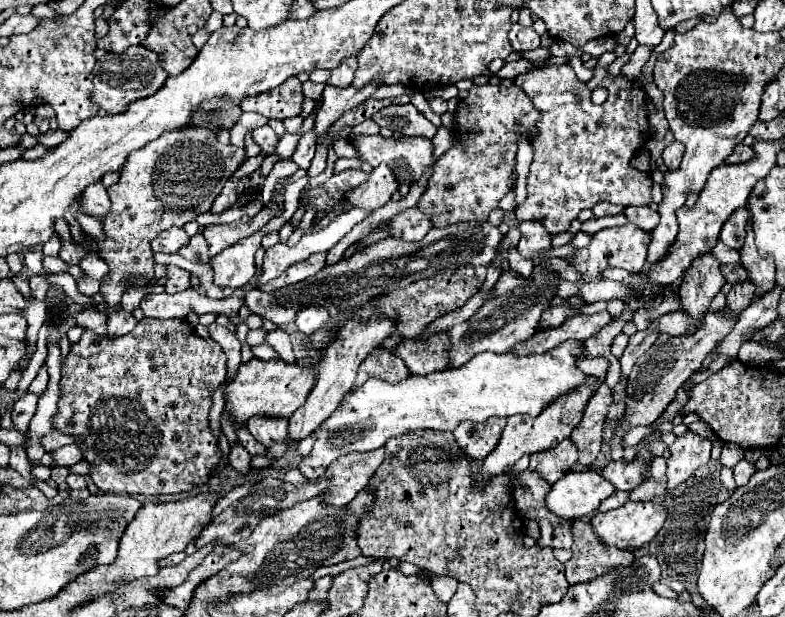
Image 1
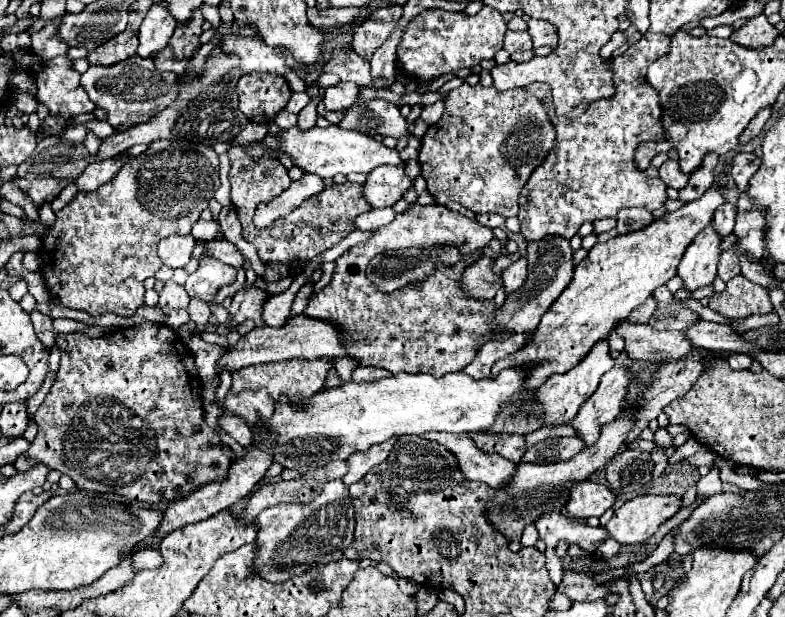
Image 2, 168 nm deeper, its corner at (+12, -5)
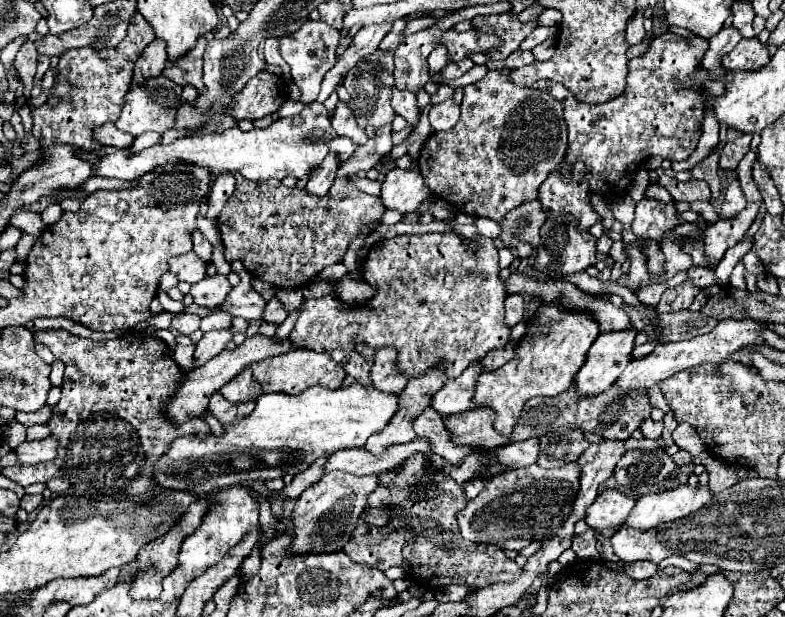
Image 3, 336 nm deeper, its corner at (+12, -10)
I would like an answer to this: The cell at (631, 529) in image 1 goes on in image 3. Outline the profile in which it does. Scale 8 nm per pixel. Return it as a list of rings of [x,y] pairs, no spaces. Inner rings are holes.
[[[679,485],[675,489],[667,489],[661,493],[643,495],[637,499],[637,505],[627,517],[627,525],[637,529],[653,529],[661,523],[675,521],[687,517],[689,513],[695,513],[711,499],[713,493],[707,485]]]

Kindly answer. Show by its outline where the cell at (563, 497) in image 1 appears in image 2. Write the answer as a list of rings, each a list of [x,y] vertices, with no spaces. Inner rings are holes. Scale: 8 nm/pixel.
[[[585,480],[573,484],[573,488],[569,490],[565,510],[577,520],[587,520],[589,516],[601,516],[607,508],[615,504],[615,500],[617,496],[607,486]]]

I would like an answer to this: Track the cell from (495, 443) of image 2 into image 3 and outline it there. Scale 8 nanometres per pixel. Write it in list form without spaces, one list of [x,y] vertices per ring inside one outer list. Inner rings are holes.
[[[525,439],[497,447],[497,457],[509,469],[529,467],[539,457],[539,439]]]

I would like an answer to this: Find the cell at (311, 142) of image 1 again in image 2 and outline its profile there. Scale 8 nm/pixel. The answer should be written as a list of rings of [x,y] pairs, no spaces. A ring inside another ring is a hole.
[[[317,96],[317,98],[311,98],[311,102],[299,112],[299,122],[297,122],[297,126],[299,126],[301,130],[315,126],[315,120],[317,120],[317,104],[319,104],[319,96]]]

